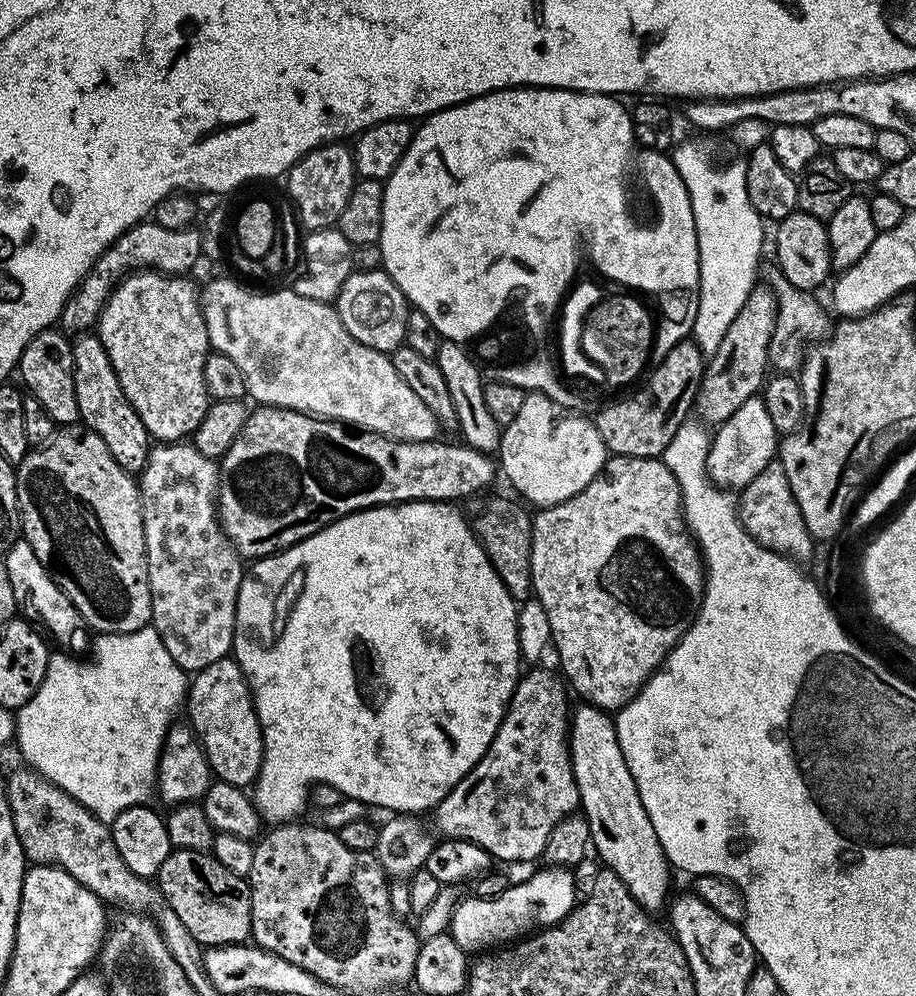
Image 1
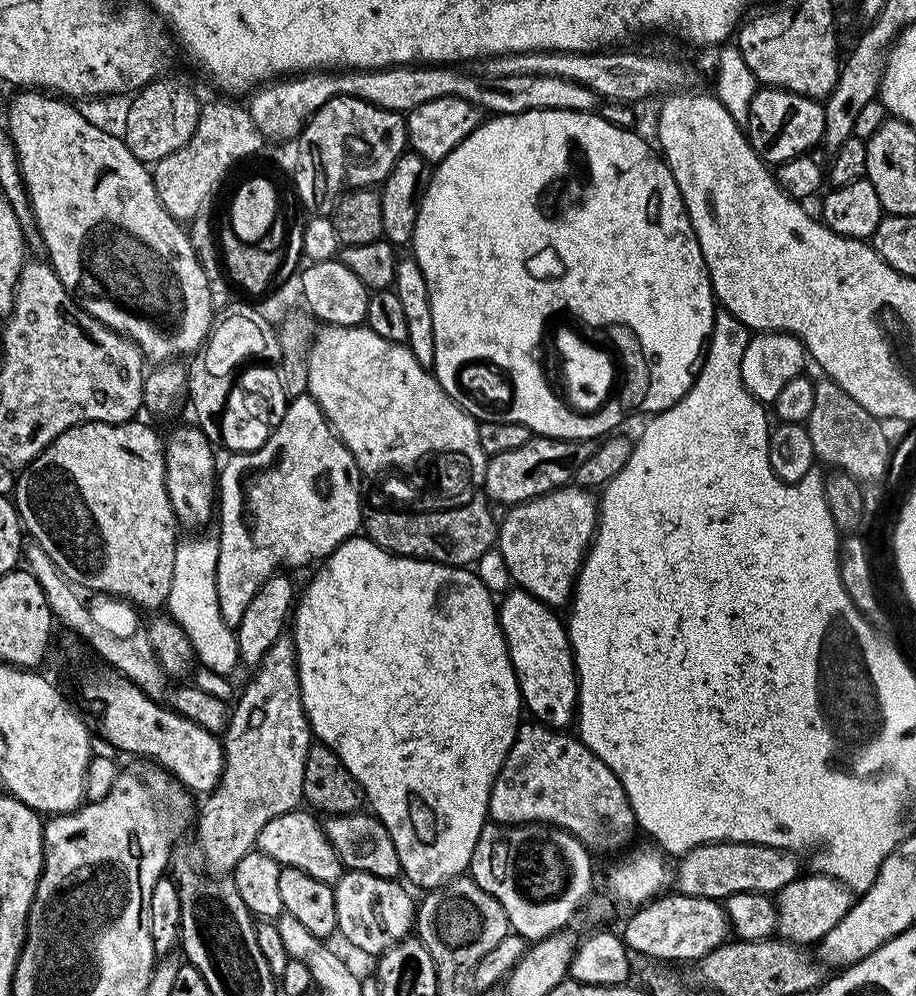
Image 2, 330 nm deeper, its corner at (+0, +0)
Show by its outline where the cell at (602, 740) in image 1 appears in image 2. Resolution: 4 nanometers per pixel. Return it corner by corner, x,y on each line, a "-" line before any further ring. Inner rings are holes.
512,590
498,604
498,628
504,633
506,654
512,663
512,675
520,687
523,707
527,711
529,708
539,723
564,730
578,716
578,681
576,659
572,656
565,621
555,615
559,616
549,605
523,590

